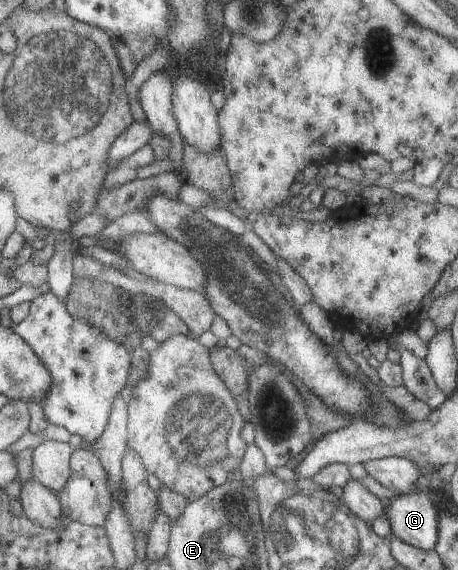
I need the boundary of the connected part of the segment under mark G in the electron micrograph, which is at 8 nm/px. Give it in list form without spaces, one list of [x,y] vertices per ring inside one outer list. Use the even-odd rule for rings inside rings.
[[[427,493],[394,496],[384,508],[390,532],[416,549],[433,549],[438,539],[438,510]]]

